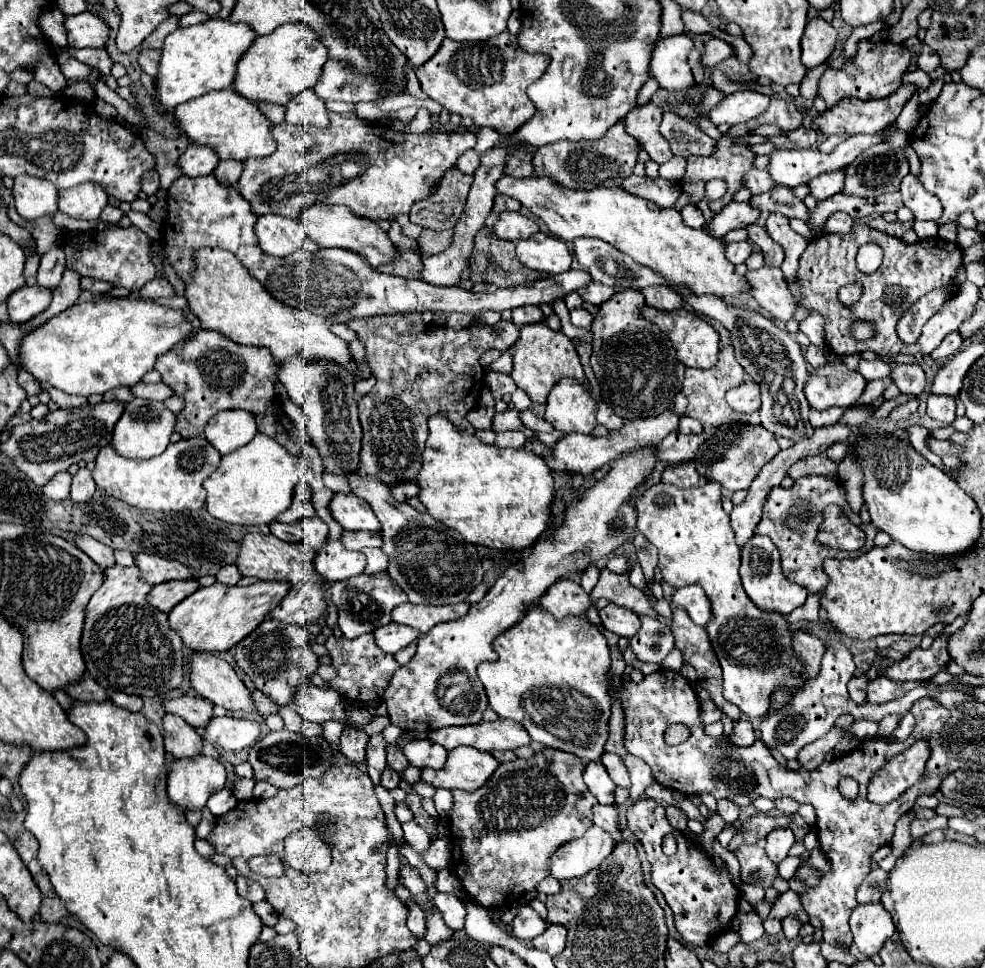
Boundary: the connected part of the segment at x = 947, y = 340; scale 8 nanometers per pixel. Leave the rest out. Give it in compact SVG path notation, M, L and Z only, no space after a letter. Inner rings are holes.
M951 332L951 334L947 334L947 336L943 338L943 342L931 352L931 358L933 358L935 362L945 360L945 358L957 354L957 352L961 350L961 344L963 344L963 338L959 336L959 332Z

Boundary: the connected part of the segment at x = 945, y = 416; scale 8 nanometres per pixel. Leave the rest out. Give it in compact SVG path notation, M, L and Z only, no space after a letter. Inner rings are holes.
M929 394L927 416L931 416L937 422L951 424L955 420L955 400L953 398L937 398L937 396Z

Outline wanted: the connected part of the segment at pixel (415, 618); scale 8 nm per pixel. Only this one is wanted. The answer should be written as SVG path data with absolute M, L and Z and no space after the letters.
M405 602L391 612L391 620L397 624L411 626L419 630L421 634L425 634L439 622L449 622L449 620L457 620L465 616L469 606L471 606L469 602L459 602L449 606L419 606L419 604Z

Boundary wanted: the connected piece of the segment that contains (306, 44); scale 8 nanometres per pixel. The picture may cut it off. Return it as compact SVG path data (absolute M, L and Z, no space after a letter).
M287 22L279 26L273 34L259 36L251 50L241 58L235 90L251 102L269 100L275 104L287 104L293 96L317 84L323 64L329 60L325 44L319 40L317 32L303 22Z

